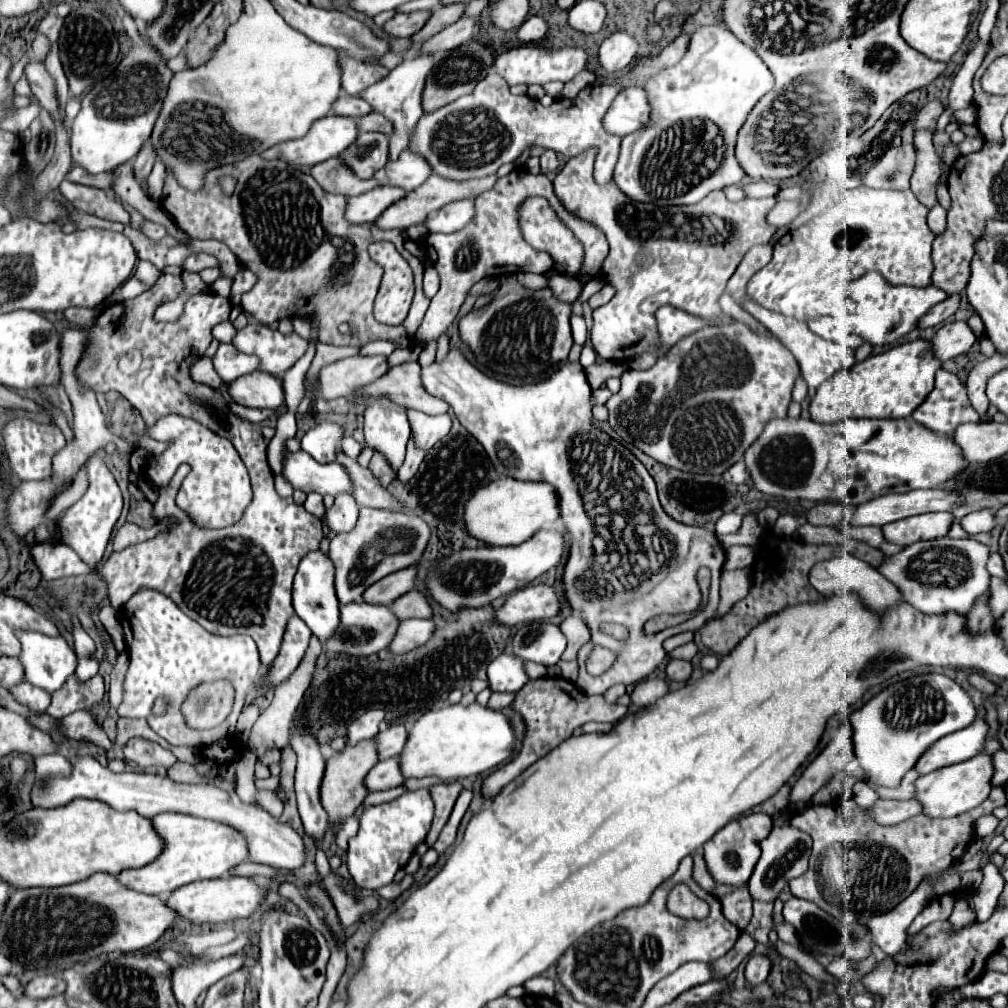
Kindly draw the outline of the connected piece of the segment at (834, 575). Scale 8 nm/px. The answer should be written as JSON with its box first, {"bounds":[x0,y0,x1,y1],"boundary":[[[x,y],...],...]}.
{"bounds":[810,557,902,612],"boundary":[[[835,557],[818,562],[810,570],[810,584],[822,596],[836,594],[842,588],[852,588],[854,592],[858,592],[858,596],[862,598],[862,602],[868,608],[872,608],[874,612],[884,612],[884,610],[888,610],[890,606],[894,606],[894,604],[898,604],[902,600],[902,594],[898,592],[898,588],[890,580],[882,578],[882,574],[878,574],[878,570],[872,568],[866,562],[837,562]]]}

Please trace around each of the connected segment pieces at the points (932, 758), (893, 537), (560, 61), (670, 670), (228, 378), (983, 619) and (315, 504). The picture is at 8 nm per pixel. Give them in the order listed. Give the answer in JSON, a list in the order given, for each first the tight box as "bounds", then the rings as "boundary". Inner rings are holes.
[{"bounds":[914,718,988,774],"boundary":[[[976,718],[976,722],[970,724],[966,730],[948,734],[946,738],[938,740],[934,746],[930,746],[918,758],[914,770],[918,774],[928,774],[928,772],[934,772],[938,768],[968,760],[968,758],[982,752],[986,734],[988,734],[988,724],[980,718]]]},{"bounds":[884,512,954,546],"boundary":[[[928,512],[910,516],[884,526],[884,538],[898,546],[908,546],[918,540],[934,540],[946,536],[954,516],[950,512]]]},{"bounds":[494,46,588,86],"boundary":[[[518,46],[512,50],[506,50],[494,58],[494,68],[496,72],[512,86],[512,84],[546,84],[552,80],[562,80],[568,82],[572,80],[578,72],[584,70],[588,56],[582,48],[560,48],[560,50],[546,50],[540,46]]]},{"bounds":[666,660,692,682],"boundary":[[[670,660],[666,666],[666,678],[670,682],[686,682],[692,674],[692,662],[688,660]]]},{"bounds":[212,344,258,384],"boundary":[[[220,344],[216,354],[212,356],[212,364],[226,384],[248,372],[258,370],[258,358],[234,350],[232,344]]]},{"bounds":[968,594,994,630],"boundary":[[[988,594],[978,598],[978,602],[974,604],[974,610],[970,610],[968,618],[970,618],[970,628],[972,630],[980,630],[982,626],[992,626],[994,624],[994,618],[992,618],[986,602],[988,602]]]},{"bounds":[304,493,326,518],"boundary":[[[310,493],[310,496],[308,496],[306,502],[304,502],[304,508],[306,508],[310,514],[322,518],[324,512],[326,512],[326,510],[324,510],[323,496],[318,493]]]}]

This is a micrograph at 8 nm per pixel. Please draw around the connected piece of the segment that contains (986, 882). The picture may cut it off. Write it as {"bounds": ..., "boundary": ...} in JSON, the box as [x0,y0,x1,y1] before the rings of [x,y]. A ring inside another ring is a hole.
{"bounds":[972,864,1004,922],"boundary":[[[986,864],[982,868],[982,874],[984,874],[982,884],[972,898],[976,922],[986,922],[992,916],[992,912],[996,908],[996,900],[1002,894],[1002,888],[1004,888],[1004,878],[994,864]]]}

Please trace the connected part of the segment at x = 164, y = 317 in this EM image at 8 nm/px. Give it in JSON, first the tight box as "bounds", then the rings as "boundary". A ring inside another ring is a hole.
{"bounds":[156,302,174,322],"boundary":[[[166,302],[156,310],[158,322],[172,322],[174,320],[174,302]]]}

